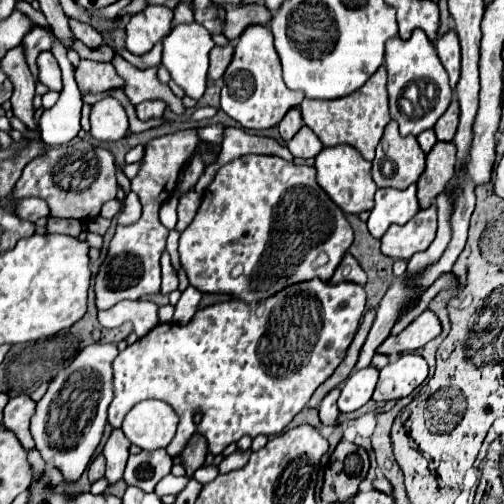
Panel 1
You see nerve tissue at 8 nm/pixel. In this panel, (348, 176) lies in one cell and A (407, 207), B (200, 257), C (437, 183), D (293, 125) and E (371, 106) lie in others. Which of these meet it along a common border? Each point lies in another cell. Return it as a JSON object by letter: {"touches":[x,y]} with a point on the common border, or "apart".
{"A":{"touches":[373,199]},"B":{"touches":[326,192]},"C":"apart","D":"apart","E":{"touches":[353,148]}}

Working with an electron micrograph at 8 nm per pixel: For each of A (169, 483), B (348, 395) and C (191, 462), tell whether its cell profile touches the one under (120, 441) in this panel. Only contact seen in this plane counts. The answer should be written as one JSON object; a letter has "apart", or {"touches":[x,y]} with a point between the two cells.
{"A":"apart","B":"apart","C":"apart"}

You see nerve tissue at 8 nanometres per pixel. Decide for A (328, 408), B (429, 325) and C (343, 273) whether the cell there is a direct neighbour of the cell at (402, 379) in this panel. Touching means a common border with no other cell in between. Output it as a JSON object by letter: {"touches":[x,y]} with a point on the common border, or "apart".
{"A":"apart","B":{"touches":[405,352]},"C":"apart"}

